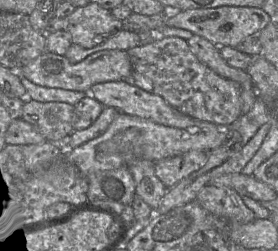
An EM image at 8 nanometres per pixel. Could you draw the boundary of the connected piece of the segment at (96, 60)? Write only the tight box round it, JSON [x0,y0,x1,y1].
[18,50,132,93]

